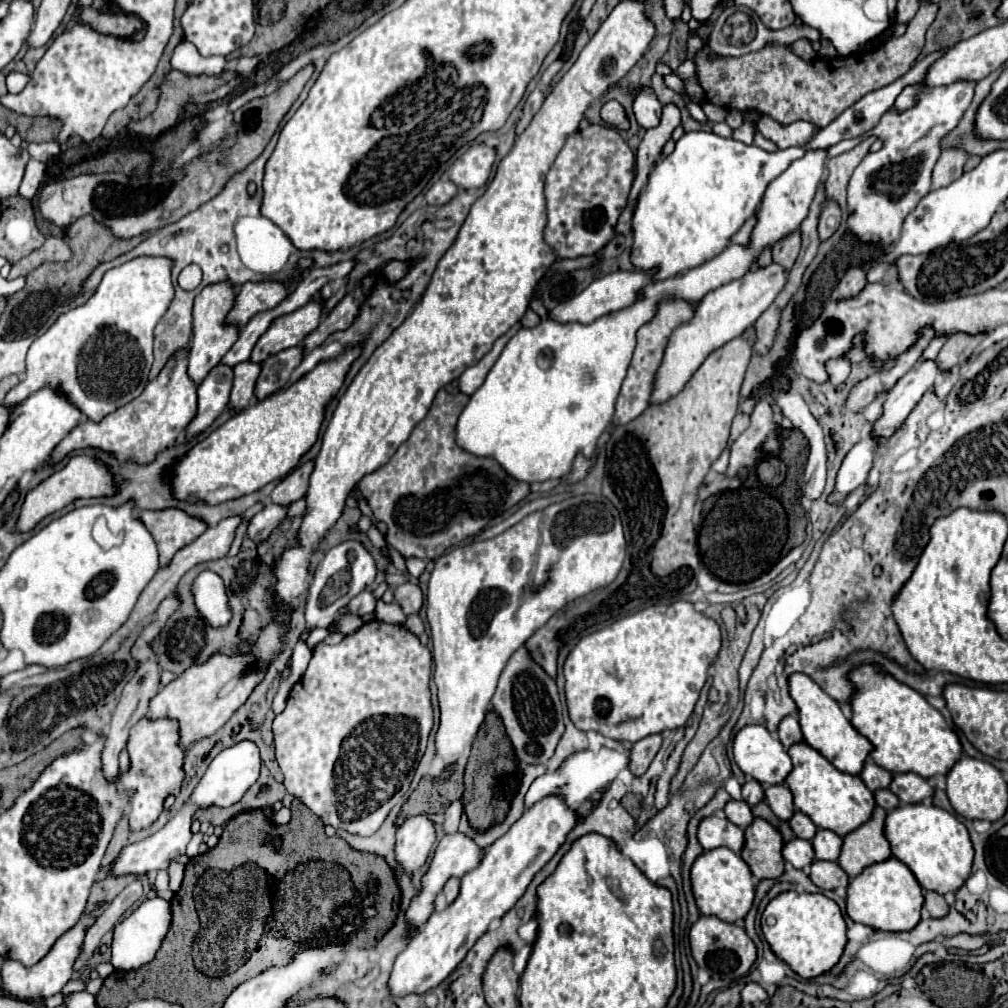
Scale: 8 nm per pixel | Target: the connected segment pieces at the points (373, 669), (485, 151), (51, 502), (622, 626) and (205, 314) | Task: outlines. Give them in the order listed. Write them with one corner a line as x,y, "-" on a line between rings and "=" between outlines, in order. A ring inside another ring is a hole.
371,620
335,646
319,642
307,672
291,688
285,710
273,720
275,758
285,776
285,790
335,830
357,836
377,832
411,784
419,762
419,744
421,756
425,752
427,736
433,728
429,680
431,652
403,626
-
379,776
383,776
383,790
377,784
=
485,144
469,146
469,150
451,164
447,176
461,188
481,188
491,176
493,162
495,148
489,148
=
73,456
69,460
69,464
55,472
53,476
49,476
45,482
41,482
35,490
31,490
27,496
25,496
25,502
23,502
23,508
21,508
21,516
19,516
19,522
17,522
17,528
21,532
27,532
31,530
39,520
43,520
45,516
61,510
63,506
67,506
69,502
77,500
77,498
97,498
97,496
111,496
115,492
115,484
111,482
111,476
109,472
97,464
93,458
89,456
=
681,600
669,606
647,606
585,636
571,650
563,666
569,718
583,732
595,730
607,738
627,742
637,742
663,730
681,728
693,714
699,692
707,682
707,670
717,660
719,650
719,624
703,612
697,612
691,602
=
219,282
215,286
205,286
205,290
195,298
193,306
193,342
189,348
189,378
199,384
207,378
213,366
221,362
225,352
233,346
233,342
239,336
239,330
235,326
223,326
223,318
231,310
235,300
235,290
229,282

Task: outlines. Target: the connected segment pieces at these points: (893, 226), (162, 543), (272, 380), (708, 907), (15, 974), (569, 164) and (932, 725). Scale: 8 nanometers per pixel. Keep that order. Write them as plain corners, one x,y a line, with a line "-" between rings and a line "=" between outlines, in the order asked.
953,82
951,86
923,88
917,106
903,114
887,112
873,128
883,140
879,152
871,152
855,168
847,188
847,228
861,240
887,250
899,240
905,216
931,192
931,170
941,154
941,138
957,126
973,98
975,82
=
181,508
141,510
139,518
143,518
147,530
155,538
161,566
171,562
179,548
187,546
209,528
203,518
195,518
=
299,346
287,348
283,352
267,358
261,364
261,374
255,384
255,398
265,400
273,392
277,392
283,384
287,384
291,372
301,364
301,358
303,358
303,354
301,354
=
729,848
703,852
691,868
691,884
693,884
693,894
701,914
723,918
723,922
743,920
755,900
753,874
747,862
743,862
743,858
731,852
=
87,912
81,916
79,924
75,928
71,928
67,934
63,934
63,938
59,938
59,942
55,942
55,946
51,948
51,952
41,960
37,962
35,966
31,968
25,968
21,962
15,962
15,960
5,960
3,968
1,968
1,980
3,980
3,986
1,990
13,998
19,998
19,1000
31,1000
31,1002
39,1002
43,998
51,998
55,994
61,992
61,988
71,980
73,976
73,962
79,954
79,946
83,942
83,934
85,934
85,928
93,922
93,916
89,916
=
591,124
567,138
545,182
545,242
559,258
595,254
613,238
617,218
633,184
633,166
635,156
615,128
=
861,666
849,672
849,678
857,684
857,694
851,702
853,726
873,744
871,758
891,774
913,772
921,778
933,778
947,772
961,758
961,742
945,718
925,700
923,694
897,682
891,676
879,672
877,666

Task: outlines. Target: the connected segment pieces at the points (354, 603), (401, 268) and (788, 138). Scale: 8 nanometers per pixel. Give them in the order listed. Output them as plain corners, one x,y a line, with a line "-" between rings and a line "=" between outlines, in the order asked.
365,590
363,594
357,594
351,602
349,602
349,614
363,618
365,614
371,614
375,610
375,598
369,590
=
389,262
389,266
383,270
383,276
389,282
395,282
399,278
403,278
403,274
407,272
407,264
405,262
=
761,116
757,120
757,130
767,140
775,142
779,150
785,150
789,146
801,146
817,134
817,128
811,126
809,122
793,122
789,126
783,126
783,124
775,122
773,118
767,118
767,116

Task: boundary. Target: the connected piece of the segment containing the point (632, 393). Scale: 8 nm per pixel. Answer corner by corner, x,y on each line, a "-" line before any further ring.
661,302
659,314
649,324
645,324
645,326
639,328
639,332
637,332
637,348
635,348
635,354
633,354
627,378
625,378
625,382
621,386
621,392
619,392
619,398
617,398
615,418
611,422
613,426
627,424
627,422
635,420
637,416
641,416
645,412
645,408
649,404
649,394
651,394
651,388
653,388
653,374
655,374
655,370
657,370
657,366
661,362
663,348
667,344
667,336
679,324
691,320
693,310
695,310
695,306
689,306
687,302

